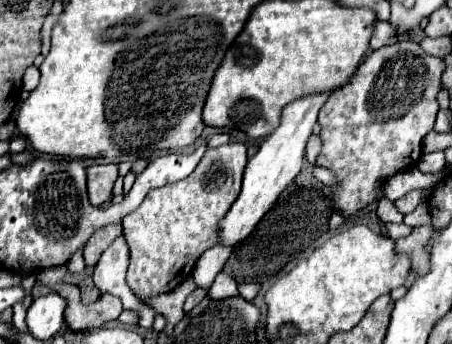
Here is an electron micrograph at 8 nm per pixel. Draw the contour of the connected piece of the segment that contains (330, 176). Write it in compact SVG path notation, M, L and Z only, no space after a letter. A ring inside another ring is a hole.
M315 167L313 169L313 175L315 175L315 179L319 179L321 183L325 183L325 185L337 185L337 177L335 177L335 173L331 171L331 169L325 169L325 167Z

